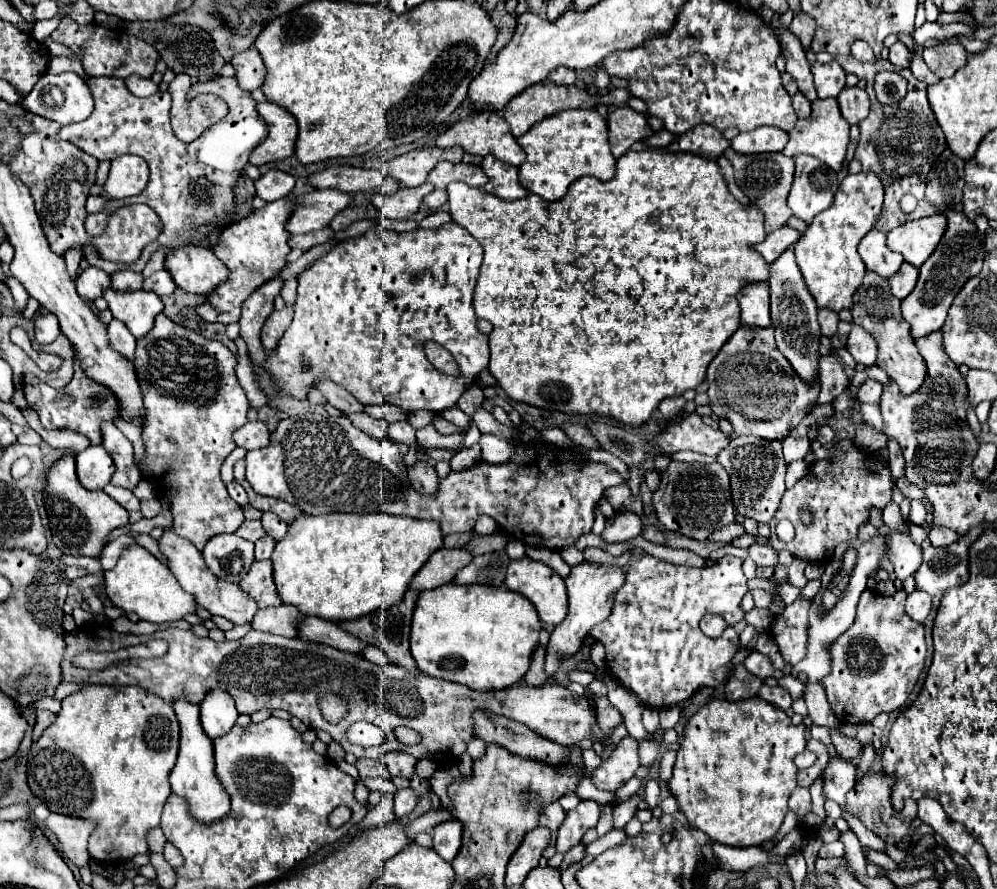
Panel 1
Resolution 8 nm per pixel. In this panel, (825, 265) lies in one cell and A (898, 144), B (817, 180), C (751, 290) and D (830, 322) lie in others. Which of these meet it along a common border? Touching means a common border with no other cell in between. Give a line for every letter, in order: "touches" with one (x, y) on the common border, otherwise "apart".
A: touches (883, 193)
B: touches (830, 205)
C: apart
D: touches (828, 308)

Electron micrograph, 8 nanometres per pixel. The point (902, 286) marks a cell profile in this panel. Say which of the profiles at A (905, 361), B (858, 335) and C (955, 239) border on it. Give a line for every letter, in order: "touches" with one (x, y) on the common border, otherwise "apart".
A: touches (892, 292)
B: apart
C: touches (914, 285)

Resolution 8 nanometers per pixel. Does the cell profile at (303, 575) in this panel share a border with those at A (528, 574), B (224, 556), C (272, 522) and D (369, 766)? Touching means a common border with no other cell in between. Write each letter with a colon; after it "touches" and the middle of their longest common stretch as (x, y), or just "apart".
A: apart
B: apart
C: touches (285, 534)
D: apart

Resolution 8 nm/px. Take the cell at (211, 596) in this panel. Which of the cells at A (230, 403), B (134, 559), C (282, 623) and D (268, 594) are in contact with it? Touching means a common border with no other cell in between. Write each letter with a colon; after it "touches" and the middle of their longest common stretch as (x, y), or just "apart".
A: touches (186, 538)
B: touches (180, 583)
C: touches (254, 615)
D: touches (248, 595)

